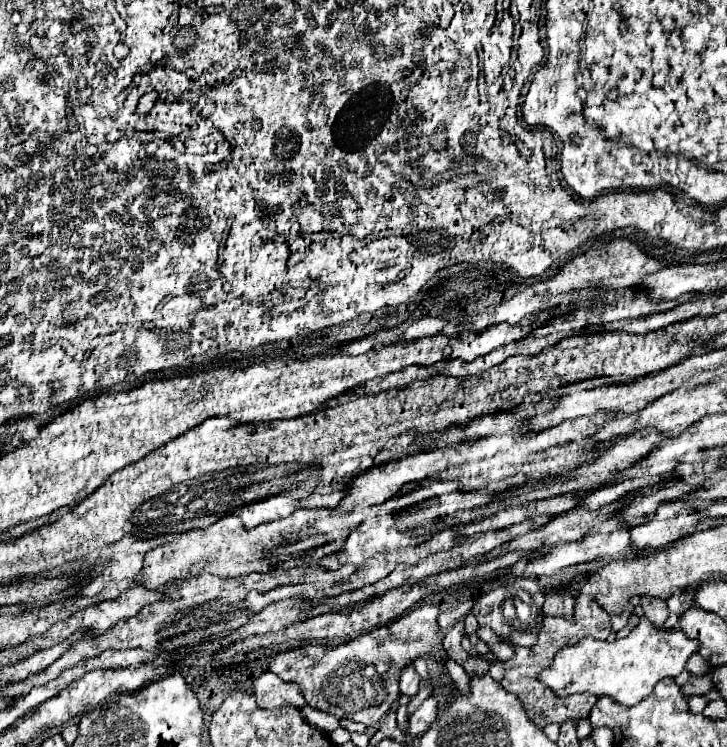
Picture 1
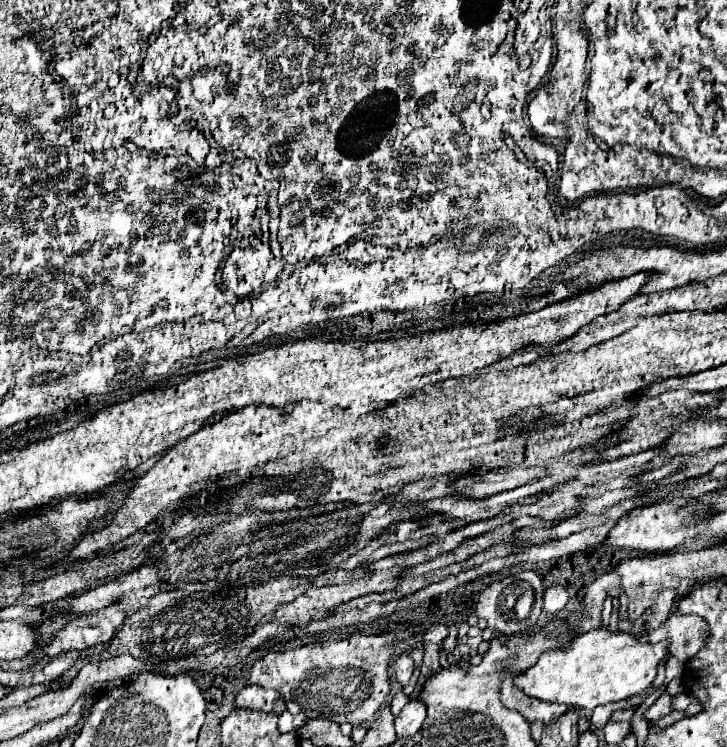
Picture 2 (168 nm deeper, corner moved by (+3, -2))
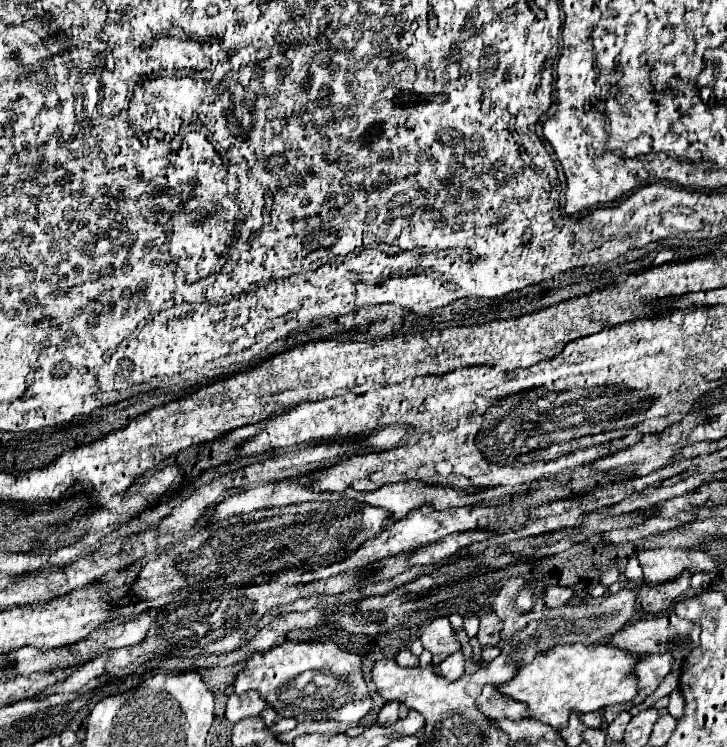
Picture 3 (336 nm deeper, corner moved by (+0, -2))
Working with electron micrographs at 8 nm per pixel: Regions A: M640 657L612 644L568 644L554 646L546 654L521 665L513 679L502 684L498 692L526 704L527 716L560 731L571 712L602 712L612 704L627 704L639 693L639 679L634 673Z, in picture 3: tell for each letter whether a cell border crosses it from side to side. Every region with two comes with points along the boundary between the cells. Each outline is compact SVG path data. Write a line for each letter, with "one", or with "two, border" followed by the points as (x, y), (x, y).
A: one

